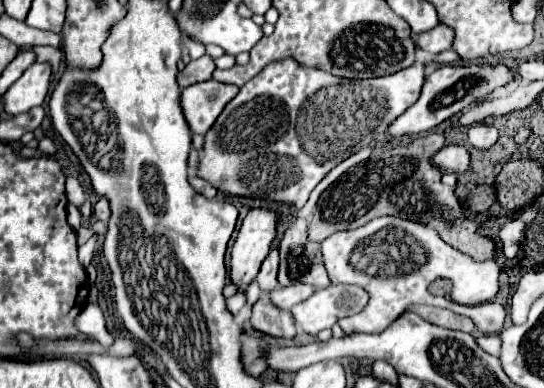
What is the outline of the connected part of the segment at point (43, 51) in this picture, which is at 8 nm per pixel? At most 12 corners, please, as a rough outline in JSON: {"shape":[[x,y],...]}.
{"shape":[[19,46],[19,50],[35,52],[37,60],[53,64],[57,78],[61,52],[51,46]]}

